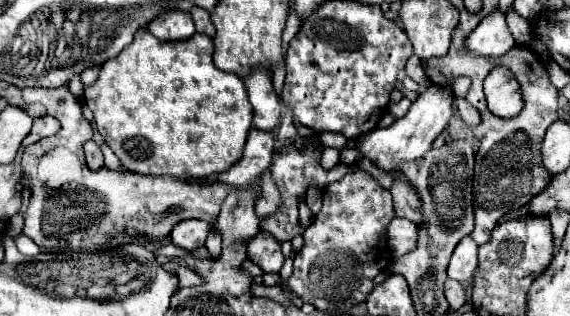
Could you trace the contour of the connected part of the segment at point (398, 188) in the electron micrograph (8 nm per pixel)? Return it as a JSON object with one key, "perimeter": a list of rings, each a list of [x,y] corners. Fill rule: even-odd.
{"perimeter":[[[395,178],[393,186],[391,186],[391,196],[393,196],[395,216],[413,220],[413,222],[417,222],[417,224],[423,222],[423,216],[421,216],[421,212],[419,212],[419,210],[421,210],[421,200],[419,200],[419,196],[413,192],[413,188],[407,184],[407,180]]]}

